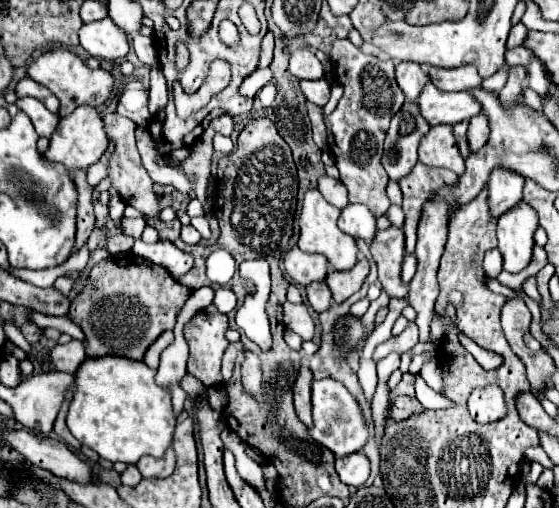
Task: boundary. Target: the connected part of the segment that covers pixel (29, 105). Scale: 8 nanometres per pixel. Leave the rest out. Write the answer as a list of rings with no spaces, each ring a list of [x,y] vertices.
[[[18,98],[16,106],[30,116],[38,136],[46,136],[46,138],[52,136],[52,132],[58,126],[58,120],[60,120],[58,114],[46,110],[46,106],[40,100],[34,100],[34,98]]]

